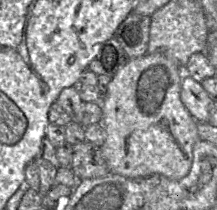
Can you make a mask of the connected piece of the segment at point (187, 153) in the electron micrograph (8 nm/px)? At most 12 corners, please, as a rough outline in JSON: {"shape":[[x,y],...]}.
{"shape":[[128,59],[101,100],[101,151],[130,179],[189,173],[183,70]]}

